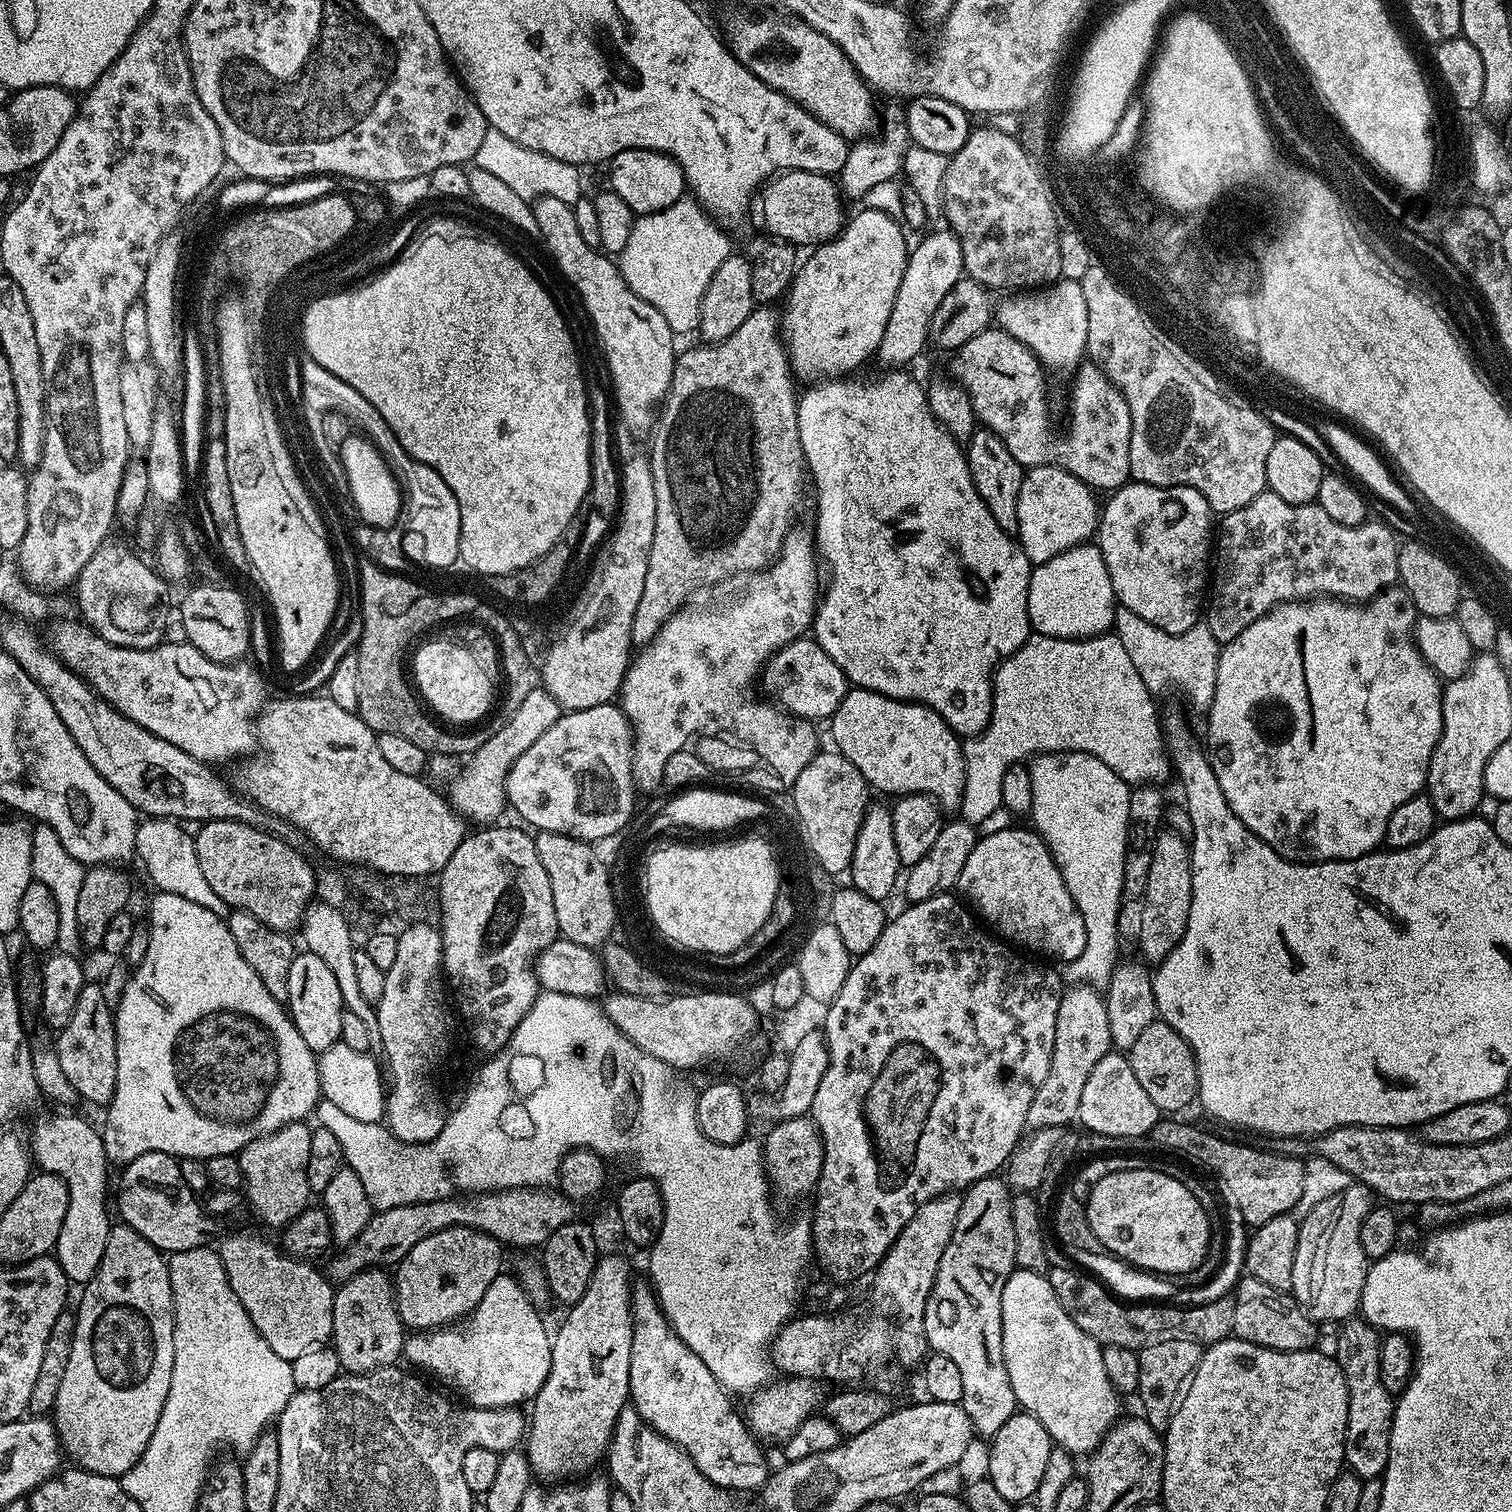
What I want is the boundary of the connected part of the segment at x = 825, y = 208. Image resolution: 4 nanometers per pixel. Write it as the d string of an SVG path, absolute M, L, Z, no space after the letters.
M785 170L763 185L759 200L760 212L764 215L764 228L772 235L769 237L793 246L825 244L826 241L833 240L846 223L846 200L840 185L831 175L822 172Z

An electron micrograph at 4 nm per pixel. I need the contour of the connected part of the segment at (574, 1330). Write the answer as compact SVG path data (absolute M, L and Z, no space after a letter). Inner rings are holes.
M601 1255L594 1266L594 1274L590 1274L590 1282L586 1286L586 1294L578 1298L578 1302L567 1309L564 1321L560 1324L560 1329L555 1330L551 1337L552 1357L550 1358L550 1372L546 1375L546 1380L542 1383L542 1388L538 1390L534 1403L531 1405L530 1427L526 1432L526 1451L528 1460L532 1464L532 1471L537 1477L545 1476L548 1482L556 1482L561 1478L572 1478L575 1472L580 1472L583 1468L588 1468L591 1464L601 1463L602 1457L608 1451L608 1443L612 1440L612 1431L618 1422L618 1414L626 1407L629 1401L628 1387L630 1386L630 1346L632 1345L632 1268L628 1265L628 1260L624 1256L604 1256Z

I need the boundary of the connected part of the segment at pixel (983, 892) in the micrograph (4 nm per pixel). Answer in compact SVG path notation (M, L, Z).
M1011 826L997 834L982 836L977 839L974 850L966 860L966 865L959 875L957 891L964 894L963 899L973 911L994 928L1001 939L1012 944L1026 945L1027 951L1043 956L1061 956L1064 962L1078 958L1086 946L1086 926L1070 890L1066 890L1066 882L1039 832L1026 828Z

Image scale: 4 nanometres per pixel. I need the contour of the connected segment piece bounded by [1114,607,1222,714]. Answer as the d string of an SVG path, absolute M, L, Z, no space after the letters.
M1117 607L1114 634L1118 642L1122 642L1130 662L1134 662L1134 670L1138 670L1142 682L1146 682L1153 694L1177 692L1185 696L1200 714L1207 713L1214 698L1214 686L1218 682L1218 658L1222 647L1214 634L1210 634L1207 623L1190 626L1190 630L1182 634L1166 634L1166 630L1150 626L1150 622L1138 618L1138 614Z

